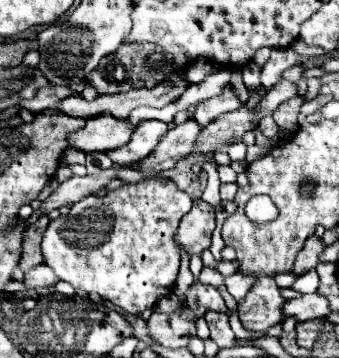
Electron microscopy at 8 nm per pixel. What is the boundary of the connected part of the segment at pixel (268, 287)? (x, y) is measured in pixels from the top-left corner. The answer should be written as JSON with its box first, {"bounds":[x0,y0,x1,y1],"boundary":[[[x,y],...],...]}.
{"bounds":[238,276,284,332],"boundary":[[[260,276],[246,298],[238,302],[238,318],[246,330],[266,332],[270,326],[282,322],[280,304],[284,302],[274,278]]]}

